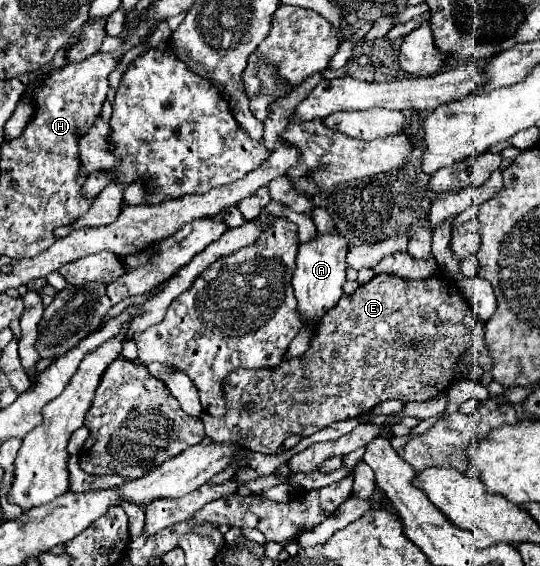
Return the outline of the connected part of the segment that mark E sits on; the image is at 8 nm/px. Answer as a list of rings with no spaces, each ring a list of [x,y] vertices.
[[[438,272],[430,278],[424,280],[408,280],[408,278],[400,278],[396,274],[378,274],[374,276],[370,282],[358,286],[358,290],[352,296],[342,296],[338,300],[338,304],[328,310],[318,324],[318,330],[312,338],[310,348],[298,356],[298,358],[290,358],[286,362],[282,362],[276,368],[268,368],[268,370],[234,370],[226,376],[224,380],[224,398],[228,402],[226,412],[220,418],[210,418],[210,416],[202,416],[204,428],[206,428],[206,436],[212,438],[214,442],[240,442],[242,446],[246,446],[252,452],[260,452],[260,454],[270,454],[274,456],[276,450],[282,446],[282,442],[288,438],[288,434],[300,434],[302,438],[312,436],[314,432],[330,426],[332,422],[338,420],[346,420],[346,418],[358,418],[362,414],[368,414],[376,404],[388,400],[388,398],[396,398],[402,402],[426,402],[432,400],[440,394],[446,394],[446,390],[452,386],[454,380],[458,380],[460,376],[460,358],[464,354],[464,350],[470,346],[470,330],[476,324],[476,316],[472,314],[472,310],[468,310],[468,302],[464,302],[464,296],[460,294],[460,288],[454,284],[454,280],[450,276],[446,276],[444,272]]]

